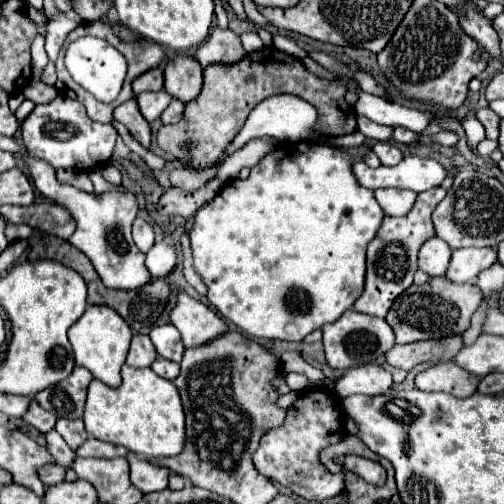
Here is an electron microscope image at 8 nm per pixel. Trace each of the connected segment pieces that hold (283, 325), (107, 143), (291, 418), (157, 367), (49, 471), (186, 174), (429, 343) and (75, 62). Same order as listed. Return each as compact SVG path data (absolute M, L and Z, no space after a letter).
M299 143L299 145L279 145L275 151L267 153L255 167L251 167L251 173L245 181L233 179L229 181L223 191L203 205L195 217L193 227L189 231L191 237L191 251L193 251L193 267L201 275L203 283L207 285L209 293L207 299L211 305L219 309L219 313L233 321L243 333L251 337L265 337L265 339L285 339L285 341L303 341L311 331L323 327L325 323L337 321L343 311L353 307L355 299L361 295L365 287L365 269L367 269L367 245L377 235L385 213L381 211L379 203L373 197L373 191L367 187L361 187L355 173L353 173L353 155L347 151L341 151L331 145L319 145L319 143Z
M57 97L49 105L35 105L33 113L21 125L23 143L29 157L43 159L55 169L93 171L105 165L113 153L117 131L113 125L101 125L87 117L85 107L75 99Z
M309 389L287 411L285 423L261 437L259 447L253 453L253 463L261 475L271 481L279 481L283 487L291 489L299 497L305 497L307 501L331 499L343 489L343 473L329 473L319 461L319 451L341 441L343 437L341 397L333 389Z
M155 359L155 363L151 365L151 369L157 373L157 375L161 375L161 377L165 377L165 379L169 379L169 381L173 381L177 375L179 375L179 365L177 363L173 363L173 361L169 361L169 359Z
M47 463L45 467L39 467L39 479L45 487L51 487L53 483L61 483L65 479L65 467L59 463Z
M177 167L175 171L171 171L169 179L175 187L183 187L183 189L197 189L201 185L205 185L209 179L213 179L217 175L217 167L207 169L207 171L193 171L187 167Z
M449 335L443 339L427 339L427 341L407 343L407 345L395 343L385 353L385 357L389 365L411 371L415 365L421 365L421 363L451 361L461 347L463 347L461 335Z
M81 37L77 41L73 41L67 47L67 55L65 55L65 67L69 69L71 77L83 87L87 89L95 99L103 101L103 103L113 103L123 87L125 75L127 75L127 59L107 41L97 39L97 37Z

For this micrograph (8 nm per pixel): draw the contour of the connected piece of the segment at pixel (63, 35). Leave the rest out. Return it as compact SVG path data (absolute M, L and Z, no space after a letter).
M75 11L55 15L55 17L47 23L45 51L49 53L49 59L51 59L51 61L57 59L59 49L61 49L61 45L63 45L65 39L67 39L67 33L73 31L73 29L77 29L81 23L83 23L83 19L81 19Z

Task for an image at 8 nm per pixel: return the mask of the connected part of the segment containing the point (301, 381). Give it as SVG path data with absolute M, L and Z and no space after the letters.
M292 372L287 375L287 385L289 385L292 390L302 390L308 382L309 380L303 374Z

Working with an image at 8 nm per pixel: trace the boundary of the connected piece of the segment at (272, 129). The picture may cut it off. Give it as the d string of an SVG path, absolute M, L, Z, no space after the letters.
M273 95L269 99L263 99L249 115L245 127L239 131L237 139L229 145L229 155L233 151L237 151L239 147L243 147L247 141L255 139L255 137L263 137L263 135L269 135L269 137L275 137L277 141L281 143L299 143L299 141L307 141L311 137L315 137L315 125L317 125L317 119L319 119L319 113L313 105L305 103L305 99L299 99L295 95Z

